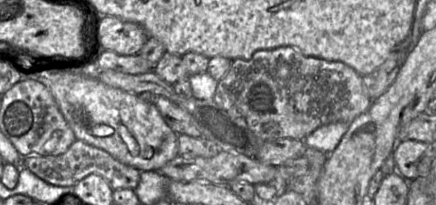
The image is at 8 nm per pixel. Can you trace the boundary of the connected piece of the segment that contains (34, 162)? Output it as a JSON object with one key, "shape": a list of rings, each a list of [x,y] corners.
{"shape":[[[76,139],[68,150],[57,156],[41,156],[30,154],[23,157],[21,166],[26,167],[45,182],[55,186],[74,187],[76,183],[90,174],[102,176],[115,189],[135,189],[140,181],[141,171],[135,167],[123,164],[108,152]]]}

